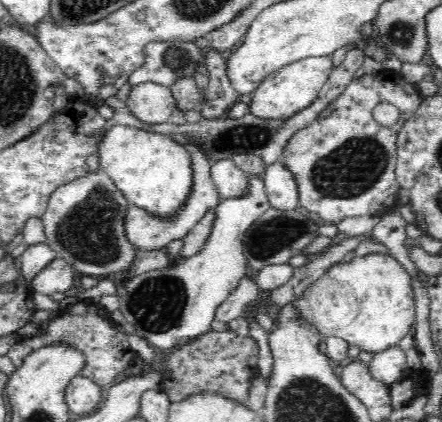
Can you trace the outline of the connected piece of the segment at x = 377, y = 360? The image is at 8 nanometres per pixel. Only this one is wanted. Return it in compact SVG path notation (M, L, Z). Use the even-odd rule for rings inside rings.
M398 346L388 347L376 353L368 363L372 376L387 385L407 373L406 353Z

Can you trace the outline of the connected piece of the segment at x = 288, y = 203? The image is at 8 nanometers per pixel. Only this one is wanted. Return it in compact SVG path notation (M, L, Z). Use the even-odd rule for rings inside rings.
M280 160L266 166L262 177L267 204L276 210L294 211L298 204L298 191L294 179Z

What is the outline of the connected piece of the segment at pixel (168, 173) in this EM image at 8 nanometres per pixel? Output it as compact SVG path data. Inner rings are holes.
M114 122L97 142L97 156L104 172L129 203L156 215L169 215L187 197L191 183L191 158L186 149L160 132L146 131Z

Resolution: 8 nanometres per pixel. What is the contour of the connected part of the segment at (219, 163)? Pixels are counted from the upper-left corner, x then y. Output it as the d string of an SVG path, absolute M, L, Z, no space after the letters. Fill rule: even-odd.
M219 158L211 162L210 178L222 199L243 193L247 185L246 173L229 158Z

